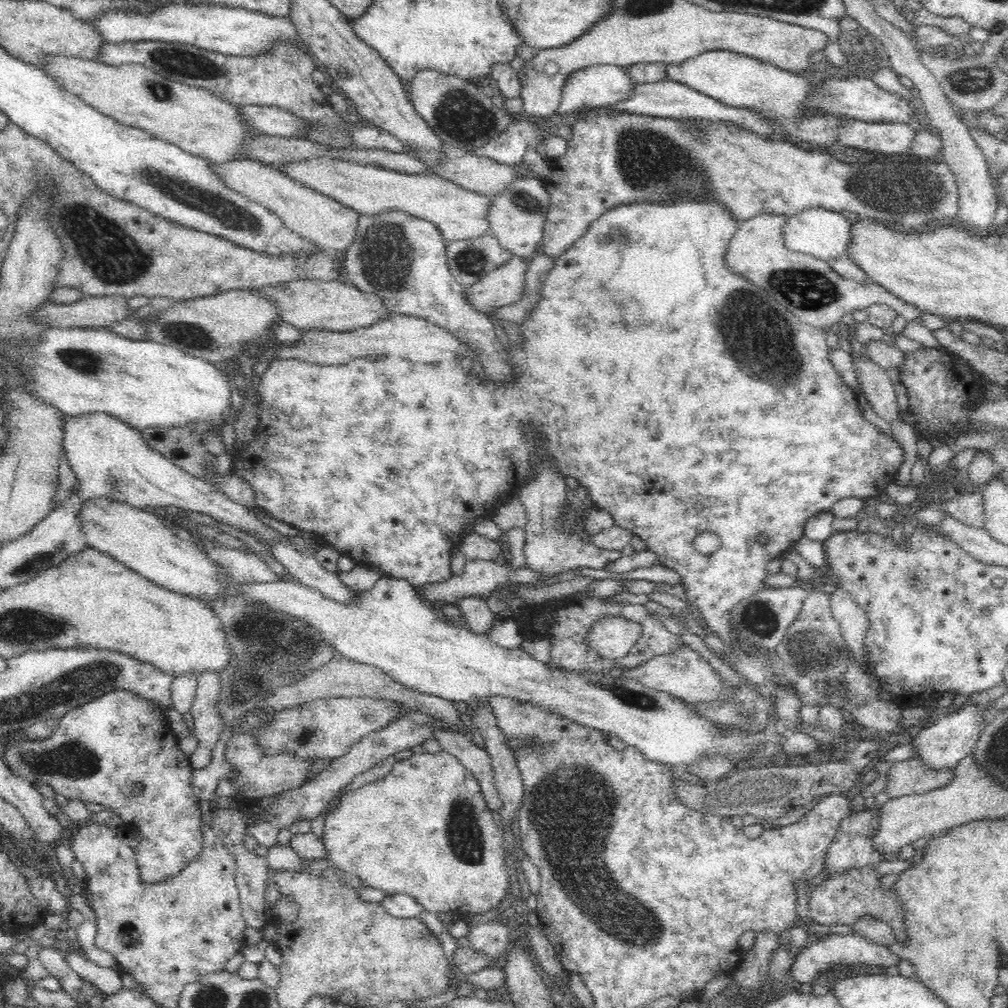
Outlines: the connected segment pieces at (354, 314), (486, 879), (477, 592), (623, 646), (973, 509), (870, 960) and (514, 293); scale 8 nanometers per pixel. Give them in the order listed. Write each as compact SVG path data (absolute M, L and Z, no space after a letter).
M338 280L328 281L295 281L276 287L256 288L260 295L266 295L274 305L280 307L278 317L282 322L290 323L301 331L323 330L338 331L367 327L389 315L382 299L375 294L366 294L348 283Z
M441 750L438 754L412 753L404 760L396 760L393 770L382 780L373 781L366 785L347 792L340 798L339 805L334 811L325 816L323 824L322 842L326 847L326 858L333 868L343 875L351 878L357 884L364 884L372 888L383 890L387 895L409 894L422 903L424 910L437 915L456 912L458 914L478 914L486 912L499 905L509 889L509 874L504 864L505 846L503 837L496 827L494 816L487 808L485 796L482 794L481 786L462 762L453 754Z
M468 558L464 566L462 575L452 575L452 578L448 578L446 582L432 582L432 584L424 584L424 586L416 586L416 594L422 594L425 596L423 599L429 605L439 606L441 604L453 604L458 599L467 596L486 597L491 596L496 586L504 582L514 582L515 584L530 584L530 582L538 582L540 579L546 580L553 576L543 576L543 574L537 574L537 572L530 571L528 567L524 566L522 569L513 569L509 564L495 564L494 561L486 560L473 560Z
M602 618L596 620L590 626L590 632L586 634L585 644L589 644L589 648L593 648L602 660L622 660L624 656L630 656L631 648L638 642L640 638L641 627L634 623L634 620L627 620L626 618Z
M980 490L965 495L958 494L955 498L946 500L940 508L944 514L964 525L985 528L985 505Z
M856 933L851 934L835 934L831 937L825 937L821 940L810 941L804 948L797 952L794 957L795 962L791 967L790 976L794 977L794 982L799 984L810 984L818 978L818 976L824 975L828 970L835 970L838 968L846 968L846 966L866 966L866 968L876 968L883 966L889 968L889 966L898 965L900 959L898 956L881 944L870 942L867 938L860 936Z
M513 256L504 266L488 272L480 283L464 287L466 299L489 316L497 308L518 302L524 296L528 266L529 260Z

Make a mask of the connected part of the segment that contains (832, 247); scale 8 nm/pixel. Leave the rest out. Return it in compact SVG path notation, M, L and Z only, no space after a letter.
M809 208L788 217L782 230L782 239L786 248L799 253L816 256L822 260L838 260L848 257L848 248L852 244L852 229L844 214L824 208Z

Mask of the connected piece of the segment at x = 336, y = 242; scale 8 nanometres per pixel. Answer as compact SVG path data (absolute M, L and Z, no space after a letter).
M240 158L223 163L212 163L211 169L219 174L219 179L230 190L265 206L282 219L286 228L313 242L321 250L341 254L352 244L360 213L298 183L273 165L259 160Z

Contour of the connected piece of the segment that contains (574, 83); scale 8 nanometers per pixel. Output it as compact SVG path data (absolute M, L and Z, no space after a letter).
M613 65L580 68L566 82L562 89L560 108L556 110L558 115L565 115L566 113L584 109L585 107L613 105L622 99L627 99L633 93L633 88L636 86L635 82L631 81L630 75L626 73L625 68Z

